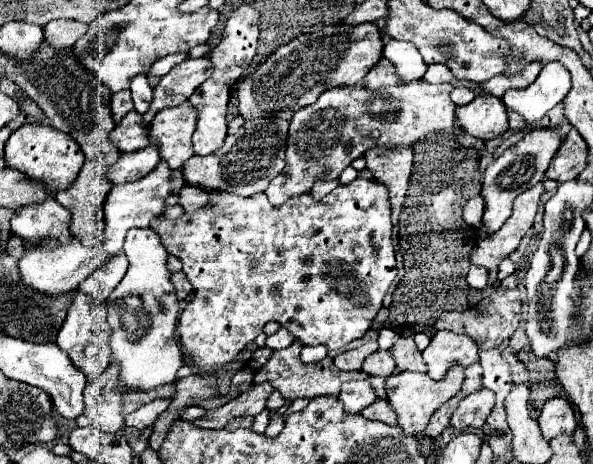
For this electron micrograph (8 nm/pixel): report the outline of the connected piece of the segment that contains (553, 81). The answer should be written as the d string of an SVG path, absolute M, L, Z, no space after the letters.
M551 62L541 68L537 80L525 90L507 90L503 104L517 110L527 124L537 124L541 118L559 104L571 90L571 78L563 64Z

